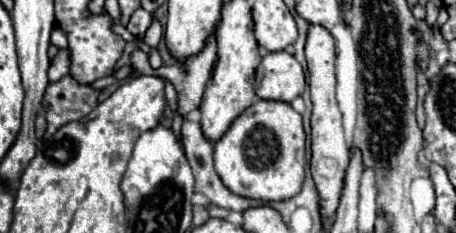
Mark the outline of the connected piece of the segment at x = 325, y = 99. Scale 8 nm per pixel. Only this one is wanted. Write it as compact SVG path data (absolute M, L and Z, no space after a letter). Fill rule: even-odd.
M309 23L307 43L305 43L305 57L309 67L309 89L311 89L311 101L313 101L313 115L311 115L311 175L315 179L319 197L321 197L321 217L329 217L335 213L343 189L343 175L349 163L349 147L343 137L343 125L341 125L341 111L335 97L335 45L333 35L323 29L321 25Z

